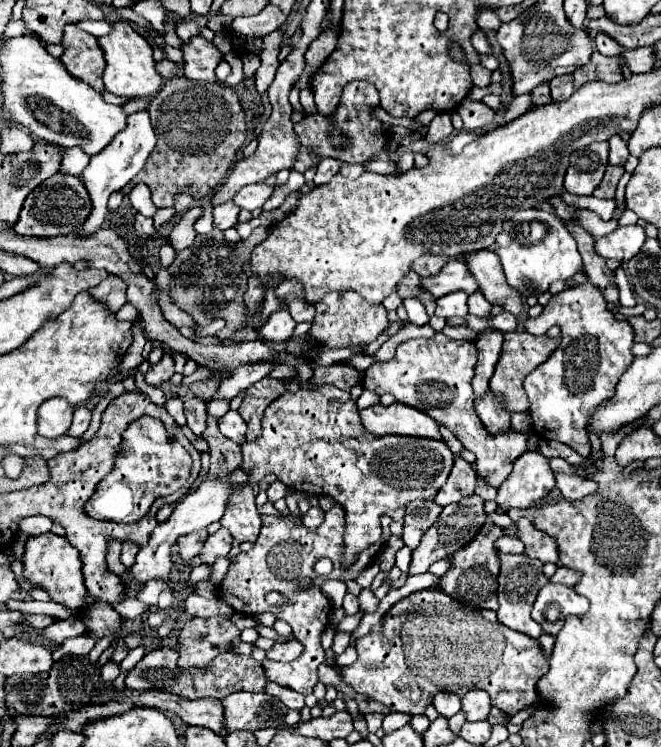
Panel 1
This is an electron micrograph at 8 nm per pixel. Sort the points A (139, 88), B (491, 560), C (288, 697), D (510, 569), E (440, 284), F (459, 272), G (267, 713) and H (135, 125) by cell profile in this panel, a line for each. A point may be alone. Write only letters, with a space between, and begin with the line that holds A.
A
B
C
D
E F
G
H

